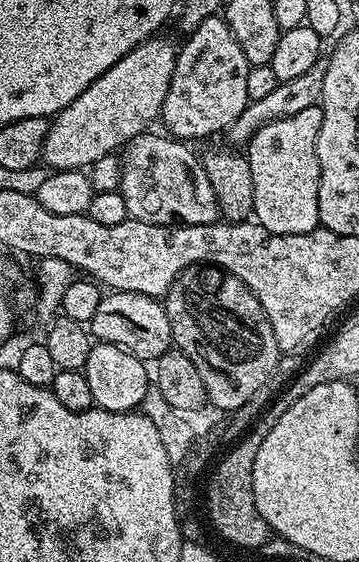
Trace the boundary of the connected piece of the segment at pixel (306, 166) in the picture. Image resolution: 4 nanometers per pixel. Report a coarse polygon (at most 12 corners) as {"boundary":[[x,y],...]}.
{"boundary":[[319,105],[246,143],[255,221],[305,234],[318,212]]}

